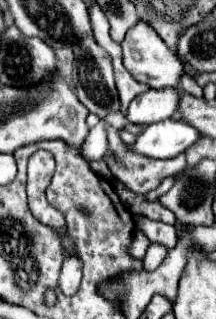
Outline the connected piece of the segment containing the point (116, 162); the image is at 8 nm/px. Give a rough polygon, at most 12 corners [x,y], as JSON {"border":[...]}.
{"border":[[106,124],[110,172],[136,194],[158,188],[186,166],[130,150]]}

